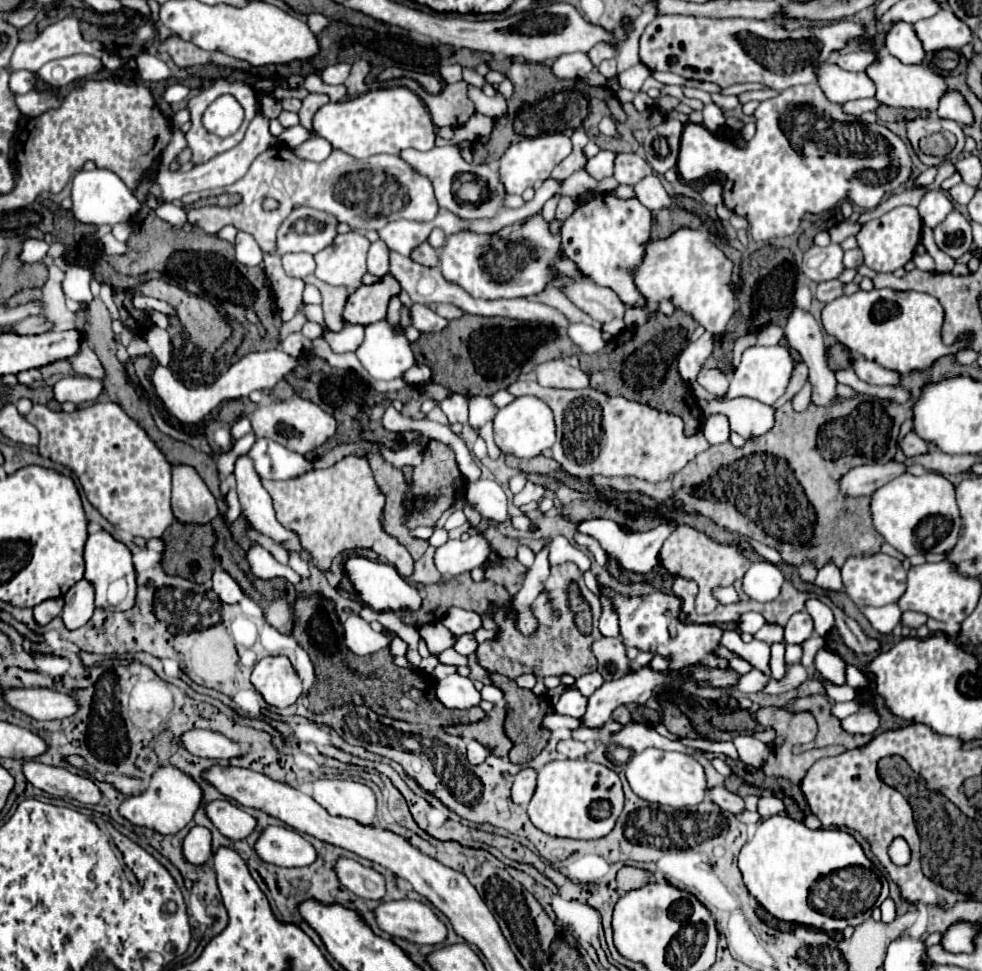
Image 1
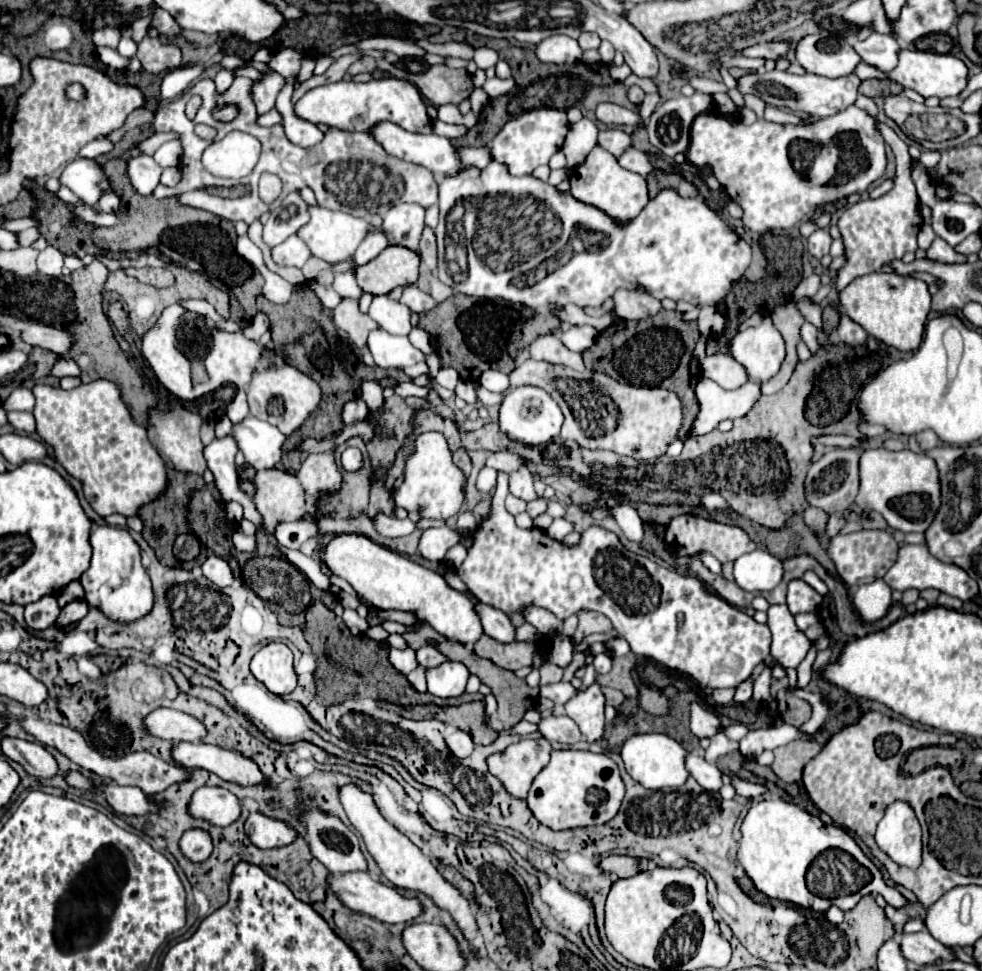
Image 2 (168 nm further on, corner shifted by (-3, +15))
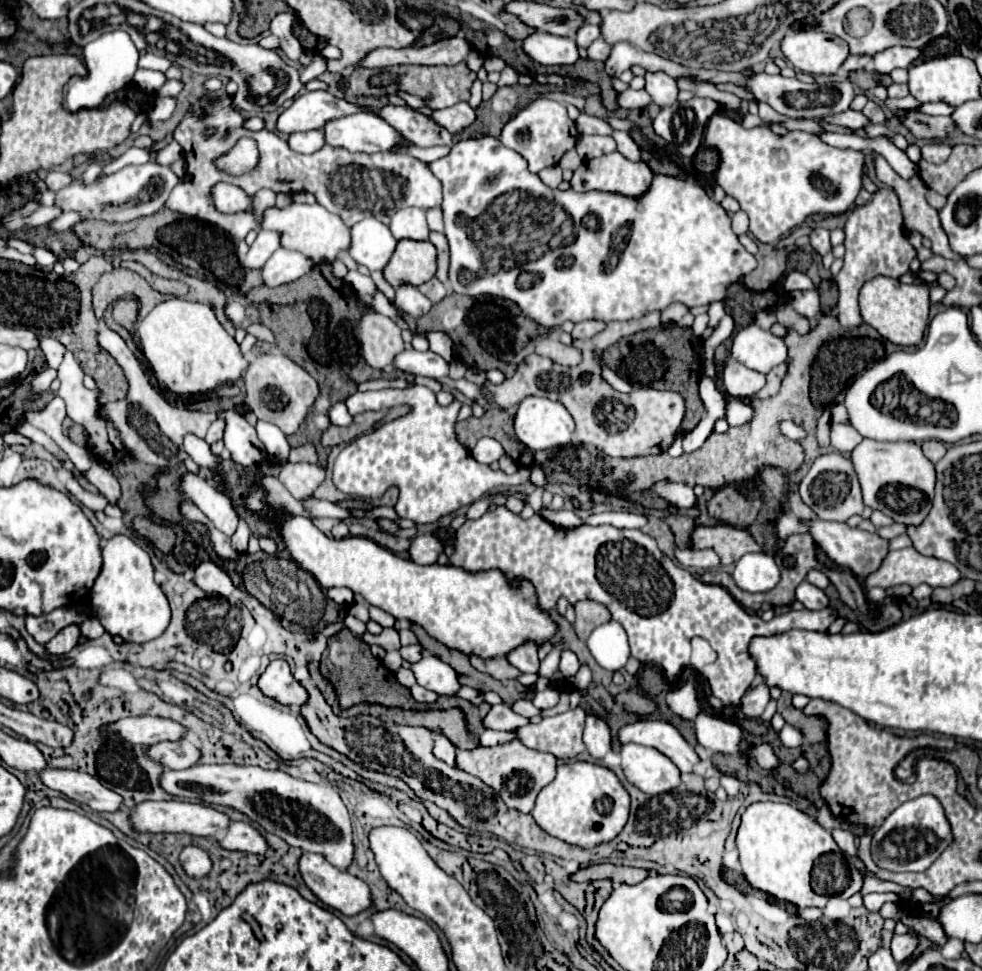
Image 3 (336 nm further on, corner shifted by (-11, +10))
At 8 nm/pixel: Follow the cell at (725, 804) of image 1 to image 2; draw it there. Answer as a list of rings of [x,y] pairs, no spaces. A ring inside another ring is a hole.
[[[688,754],[686,760],[684,760],[684,766],[688,768],[688,774],[706,790],[710,792],[716,792],[720,786],[722,786],[722,772],[714,766],[714,764],[708,764],[702,756],[696,756],[696,754]]]

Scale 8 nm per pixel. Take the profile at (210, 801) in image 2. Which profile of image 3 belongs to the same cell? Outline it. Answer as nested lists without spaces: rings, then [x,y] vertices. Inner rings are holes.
[[[144,801],[136,809],[130,809],[130,821],[136,831],[148,833],[190,833],[196,837],[210,837],[224,831],[230,825],[230,817],[212,805],[188,803],[188,801]]]

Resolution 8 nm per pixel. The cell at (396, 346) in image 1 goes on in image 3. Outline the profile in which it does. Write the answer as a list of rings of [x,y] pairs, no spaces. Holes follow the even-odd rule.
[[[404,349],[394,357],[392,365],[404,373],[424,375],[437,381],[440,377],[449,377],[449,364],[432,351],[420,353],[416,349]]]

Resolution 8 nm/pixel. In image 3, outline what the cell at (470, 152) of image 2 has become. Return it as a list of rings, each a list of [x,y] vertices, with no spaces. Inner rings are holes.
[[[442,145],[442,147],[430,147],[430,149],[408,147],[408,149],[406,149],[406,153],[414,155],[416,159],[420,159],[420,161],[424,161],[424,163],[434,163],[434,161],[438,161],[438,159],[446,157],[446,155],[450,153],[450,147],[446,147],[446,145]]]

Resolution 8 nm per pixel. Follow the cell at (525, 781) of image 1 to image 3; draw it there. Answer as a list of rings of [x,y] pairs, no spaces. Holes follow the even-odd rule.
[[[510,741],[496,747],[476,747],[472,751],[460,751],[456,761],[460,769],[480,777],[486,785],[496,789],[496,793],[500,793],[500,797],[510,809],[522,813],[530,813],[534,809],[536,795],[556,777],[556,765],[558,765],[552,753],[530,749],[520,741]]]

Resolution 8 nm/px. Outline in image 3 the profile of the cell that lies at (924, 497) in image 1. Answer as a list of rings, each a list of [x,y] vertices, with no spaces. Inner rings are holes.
[[[864,439],[852,451],[852,463],[862,485],[864,505],[882,511],[896,523],[904,525],[920,525],[928,517],[934,501],[936,471],[934,463],[922,453],[920,445],[908,441],[880,443]]]

